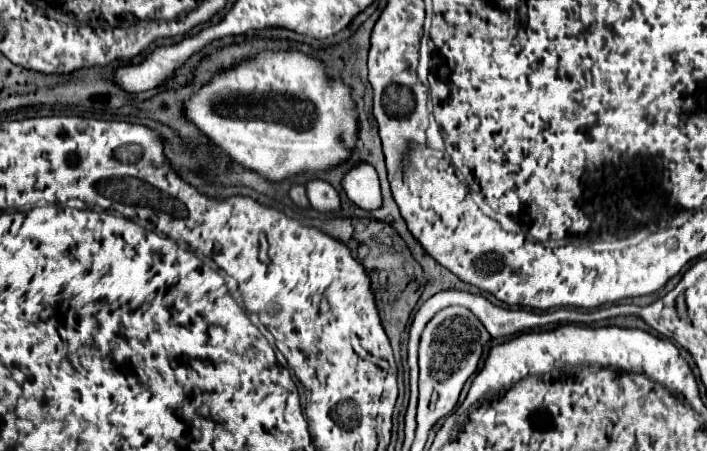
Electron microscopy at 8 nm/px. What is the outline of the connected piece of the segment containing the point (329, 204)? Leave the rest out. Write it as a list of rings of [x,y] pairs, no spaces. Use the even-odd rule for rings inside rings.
[[[322,179],[308,183],[308,199],[310,199],[312,207],[320,213],[340,211],[340,197],[338,197],[336,189]]]

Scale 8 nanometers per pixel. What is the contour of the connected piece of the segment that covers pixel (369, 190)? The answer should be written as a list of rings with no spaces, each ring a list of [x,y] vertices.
[[[362,163],[354,169],[350,169],[350,173],[346,173],[342,185],[344,185],[348,199],[354,205],[358,205],[360,209],[376,211],[382,207],[380,181],[378,181],[378,173],[372,165]]]

